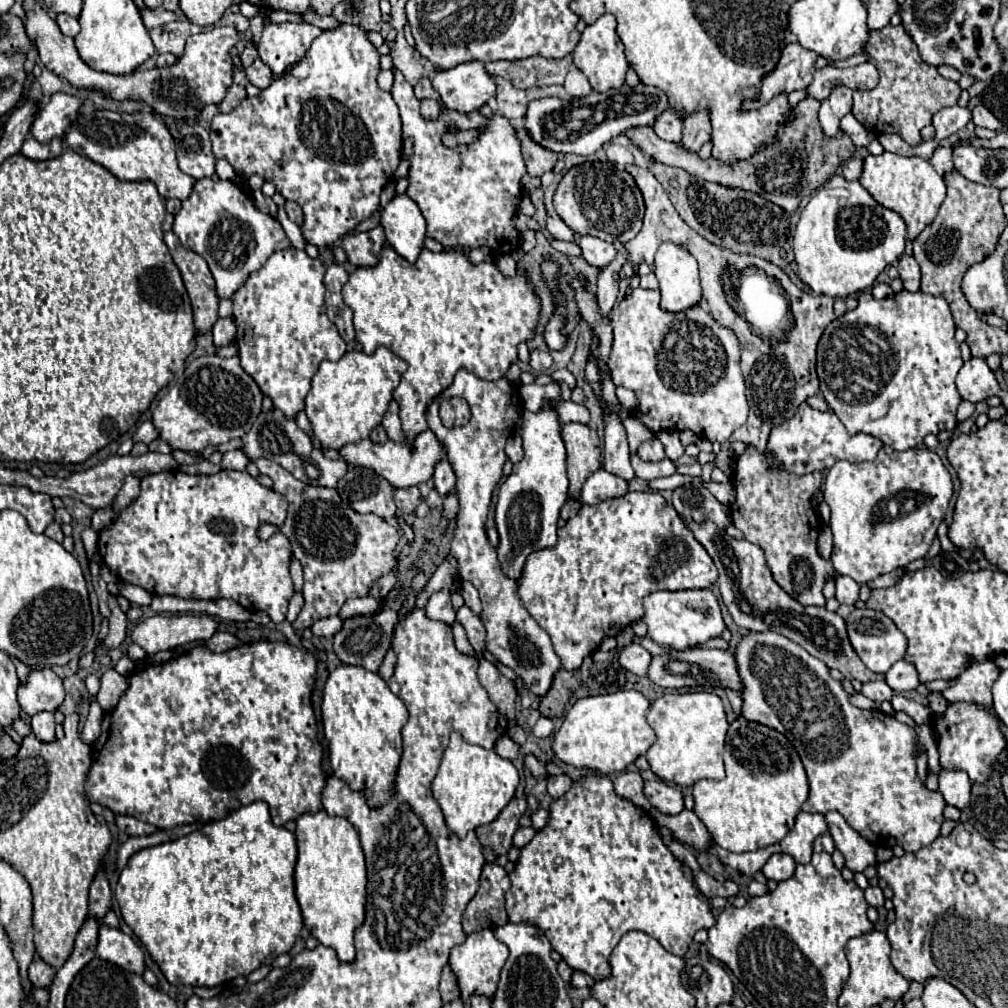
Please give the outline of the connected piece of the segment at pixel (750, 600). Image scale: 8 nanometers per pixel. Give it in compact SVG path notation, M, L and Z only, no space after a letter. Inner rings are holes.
M683 518L689 532L701 542L701 546L707 550L711 560L715 562L719 570L719 590L721 598L733 616L735 624L753 630L753 632L777 632L799 646L803 646L811 656L823 660L829 668L837 668L847 680L857 678L861 682L883 678L879 674L873 674L855 654L855 650L849 644L845 620L837 616L835 612L829 612L827 608L819 606L801 606L793 596L789 596L775 580L771 570L765 562L765 552L747 540L735 540L725 530L717 528L715 522L693 522L689 518Z

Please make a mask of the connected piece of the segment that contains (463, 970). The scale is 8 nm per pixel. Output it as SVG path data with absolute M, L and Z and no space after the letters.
M479 930L467 936L467 940L459 946L455 946L451 950L451 958L449 964L459 980L459 988L461 988L461 996L467 998L471 994L487 994L491 996L497 990L497 982L499 982L499 972L501 966L505 964L509 956L509 950L503 942L499 942L491 930Z

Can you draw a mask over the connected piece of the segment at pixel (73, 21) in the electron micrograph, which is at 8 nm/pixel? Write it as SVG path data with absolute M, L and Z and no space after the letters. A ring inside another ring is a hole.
M57 14L57 24L65 36L75 38L79 34L79 22L77 22L77 18L73 18L69 14Z

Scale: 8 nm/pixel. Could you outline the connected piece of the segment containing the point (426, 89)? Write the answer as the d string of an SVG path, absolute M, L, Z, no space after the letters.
M421 78L413 90L415 90L415 96L417 96L419 100L423 100L423 98L435 98L435 100L441 104L441 110L445 108L445 106L443 106L443 102L439 100L439 94L433 90L433 86L431 86L431 80L429 80L429 78Z

